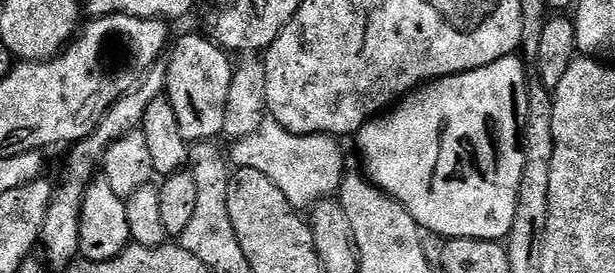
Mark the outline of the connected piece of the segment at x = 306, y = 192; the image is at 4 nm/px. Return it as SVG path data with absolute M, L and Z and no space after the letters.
M265 118L259 127L246 137L232 141L227 156L234 169L250 168L267 174L279 190L298 210L312 209L320 200L332 197L340 189L341 180L345 177L347 165L341 153L338 137L315 132L310 136L288 132L278 120Z

